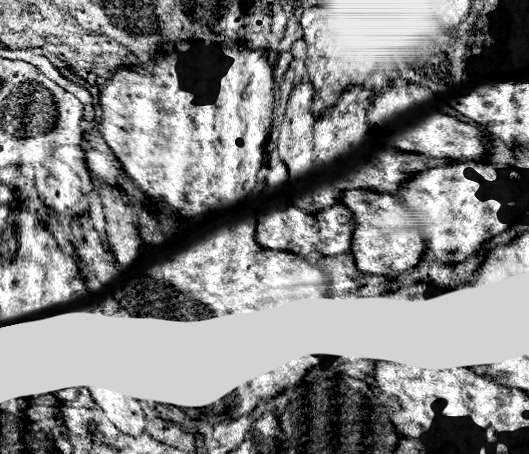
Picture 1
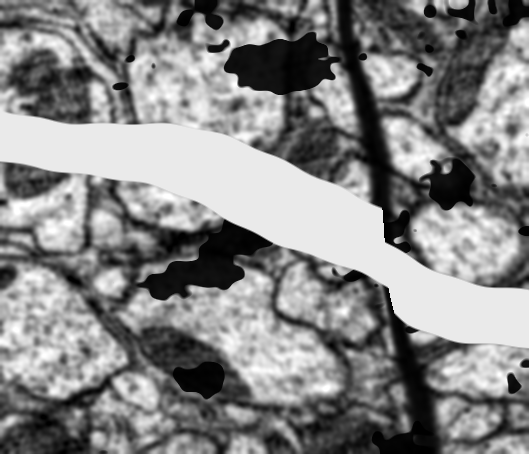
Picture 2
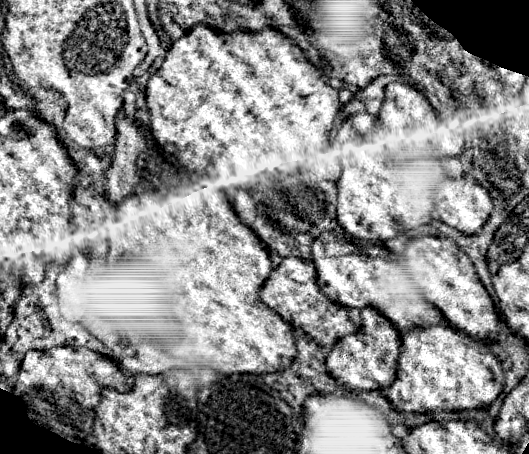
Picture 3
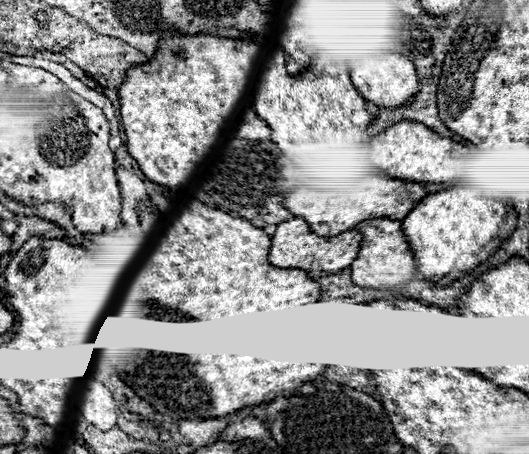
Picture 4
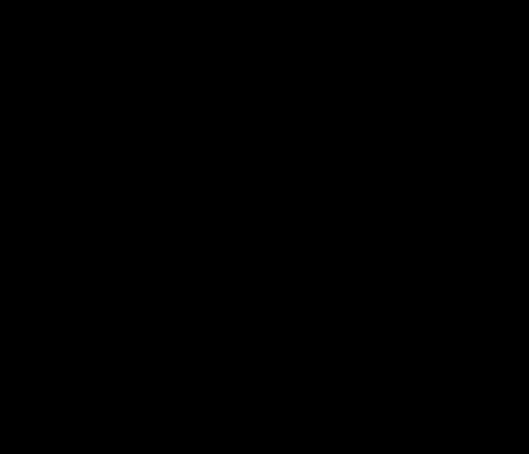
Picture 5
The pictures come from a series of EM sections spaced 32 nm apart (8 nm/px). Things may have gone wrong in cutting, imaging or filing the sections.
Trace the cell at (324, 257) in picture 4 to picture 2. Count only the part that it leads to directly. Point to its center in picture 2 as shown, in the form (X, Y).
(297, 295)

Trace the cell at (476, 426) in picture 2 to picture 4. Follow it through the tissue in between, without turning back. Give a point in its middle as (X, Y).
(430, 404)

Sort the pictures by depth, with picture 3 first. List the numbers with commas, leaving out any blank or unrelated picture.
3, 1, 4, 2

